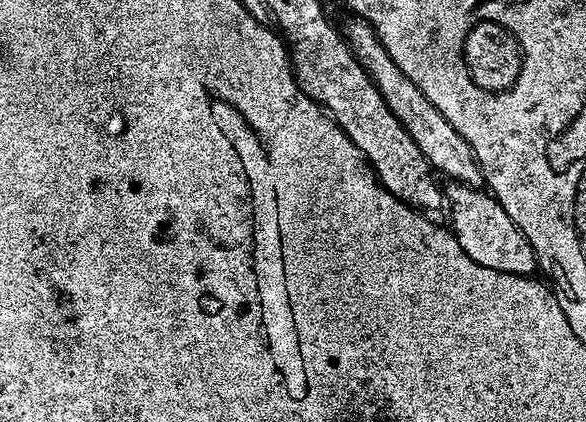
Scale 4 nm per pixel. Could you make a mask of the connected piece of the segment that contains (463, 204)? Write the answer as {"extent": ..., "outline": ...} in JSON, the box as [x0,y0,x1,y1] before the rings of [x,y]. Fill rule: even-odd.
{"extent":[447,183,538,276],"outline":[[[450,183],[447,188],[447,207],[451,213],[453,237],[467,250],[467,258],[475,258],[487,270],[503,270],[503,274],[533,276],[538,271],[537,251],[515,226],[503,206],[488,191],[469,188],[466,184]]]}

